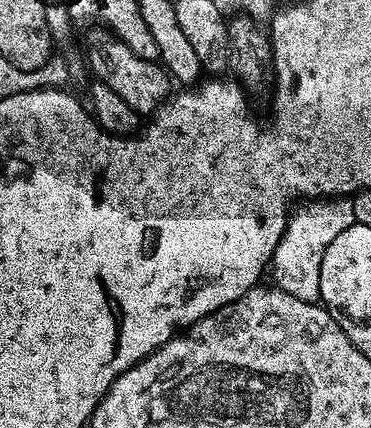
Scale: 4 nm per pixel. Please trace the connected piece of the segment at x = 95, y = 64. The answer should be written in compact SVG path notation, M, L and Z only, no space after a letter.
M94 28L89 31L90 34L86 38L85 57L88 59L88 70L94 73L93 77L97 81L108 84L108 88L112 88L117 95L128 104L128 107L134 109L141 116L153 115L154 111L171 97L172 79L165 69L157 61L149 62L140 56L136 56L136 52L132 52L132 48L128 48L126 44L120 41L115 34L110 33L109 29Z

